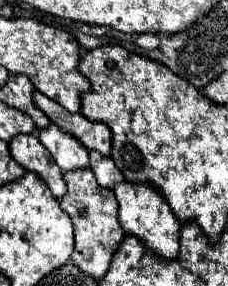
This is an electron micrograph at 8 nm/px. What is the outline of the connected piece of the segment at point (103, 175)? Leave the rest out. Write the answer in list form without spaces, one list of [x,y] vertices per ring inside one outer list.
[[[90,150],[90,168],[102,188],[114,188],[114,184],[124,180],[124,176],[116,168],[114,160],[110,156],[100,156],[100,152],[96,152],[96,150]]]

